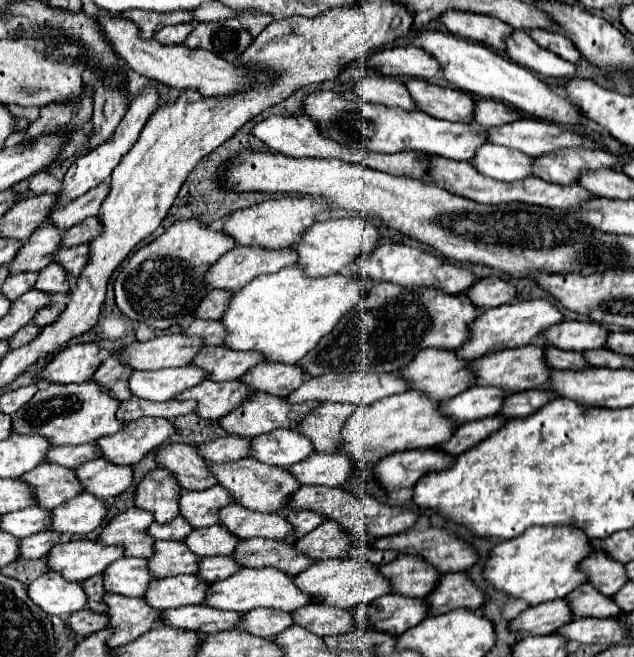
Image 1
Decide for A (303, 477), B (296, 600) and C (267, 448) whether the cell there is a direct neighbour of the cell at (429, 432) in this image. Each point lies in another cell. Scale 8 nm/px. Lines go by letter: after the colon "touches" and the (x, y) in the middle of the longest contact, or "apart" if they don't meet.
A: touches (347, 457)
B: apart
C: apart

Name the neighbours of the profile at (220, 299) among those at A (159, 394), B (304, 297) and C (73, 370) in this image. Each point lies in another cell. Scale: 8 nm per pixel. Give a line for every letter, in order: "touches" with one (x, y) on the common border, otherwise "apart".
A: apart
B: touches (226, 306)
C: apart

